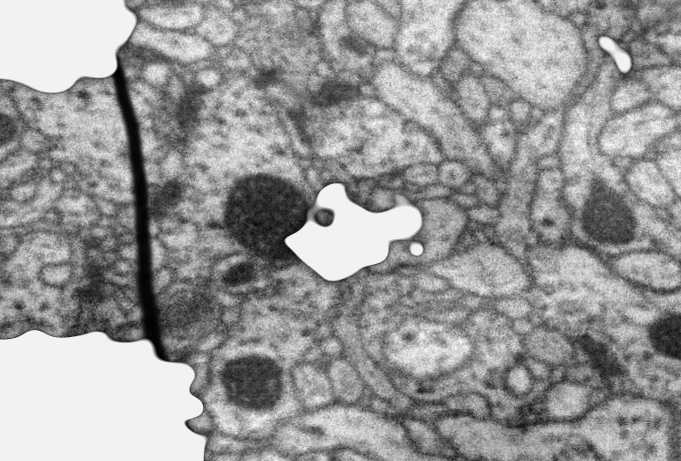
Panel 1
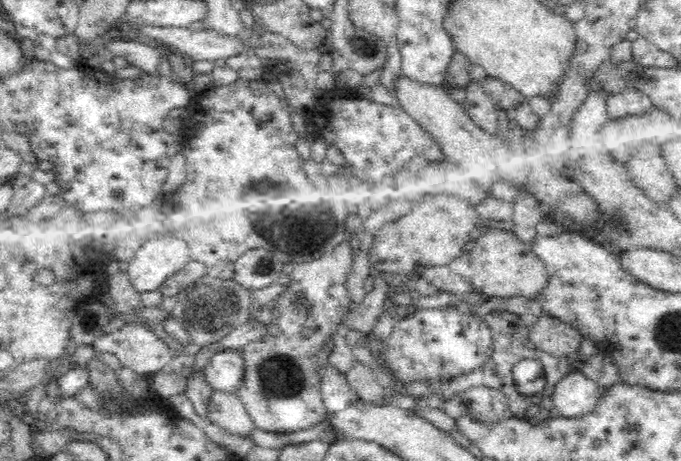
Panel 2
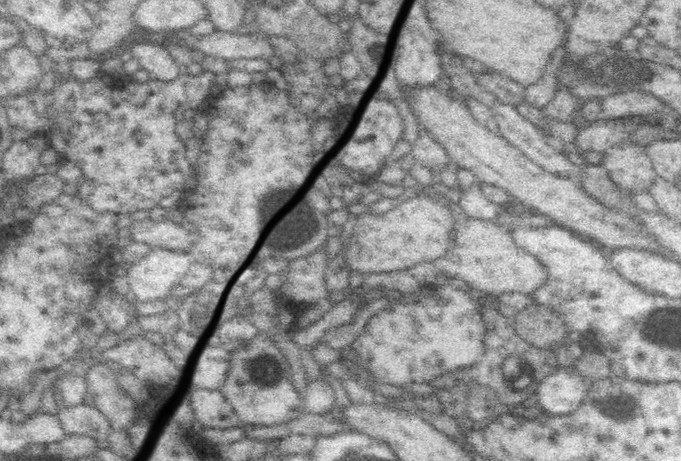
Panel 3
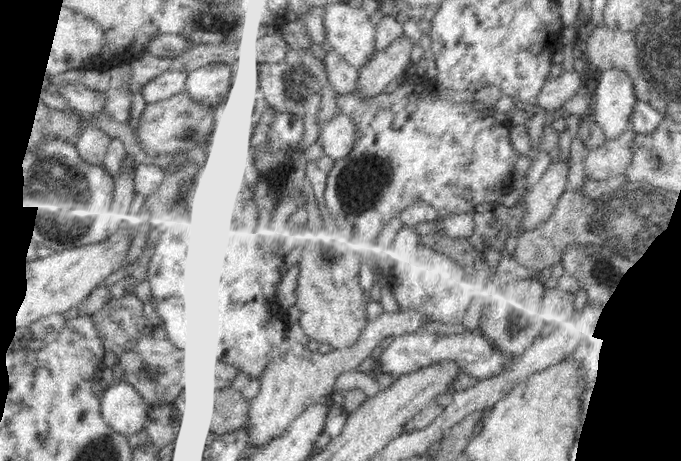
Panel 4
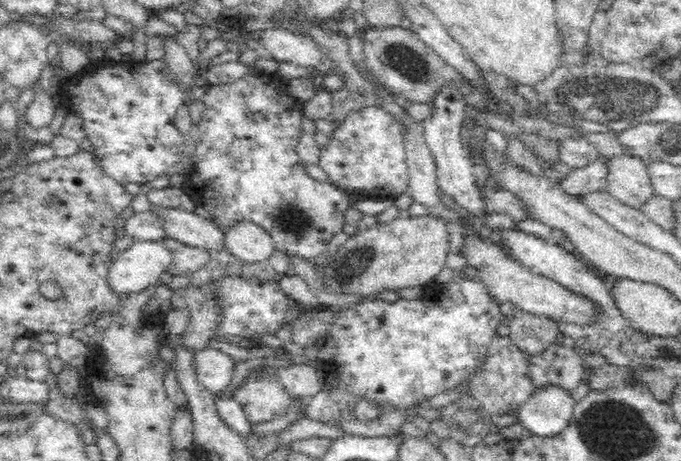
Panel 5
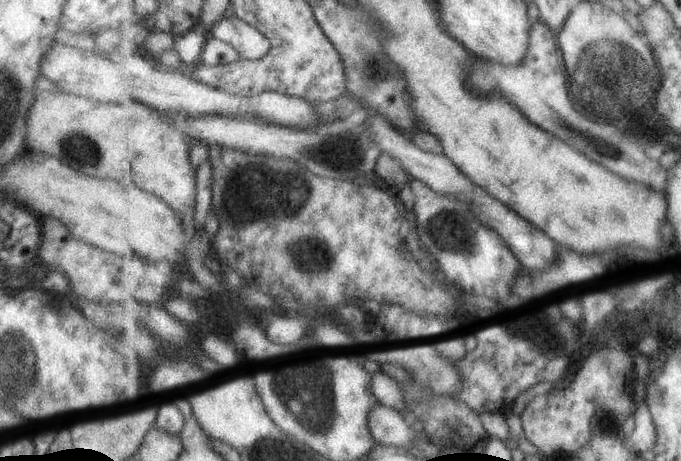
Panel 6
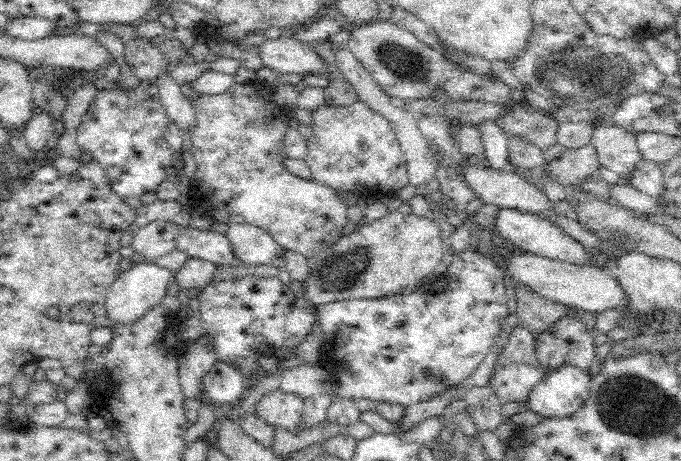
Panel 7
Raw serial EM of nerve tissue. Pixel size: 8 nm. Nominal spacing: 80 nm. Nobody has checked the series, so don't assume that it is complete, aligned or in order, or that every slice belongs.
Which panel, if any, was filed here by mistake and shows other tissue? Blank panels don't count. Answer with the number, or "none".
6

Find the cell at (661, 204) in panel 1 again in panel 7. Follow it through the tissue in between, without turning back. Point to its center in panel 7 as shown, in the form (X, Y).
(617, 150)

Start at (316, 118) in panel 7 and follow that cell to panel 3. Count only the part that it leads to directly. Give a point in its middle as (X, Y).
(364, 131)

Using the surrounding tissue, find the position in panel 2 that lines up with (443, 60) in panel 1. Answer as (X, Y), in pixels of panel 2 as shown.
(445, 59)

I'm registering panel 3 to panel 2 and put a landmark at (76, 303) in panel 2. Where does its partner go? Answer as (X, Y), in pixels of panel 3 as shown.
(77, 308)

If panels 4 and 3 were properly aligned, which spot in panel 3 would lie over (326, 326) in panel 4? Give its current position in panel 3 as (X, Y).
(427, 237)

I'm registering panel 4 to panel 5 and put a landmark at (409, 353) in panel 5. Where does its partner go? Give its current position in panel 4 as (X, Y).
(230, 284)

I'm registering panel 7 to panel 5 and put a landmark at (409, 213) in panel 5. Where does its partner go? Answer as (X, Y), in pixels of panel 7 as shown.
(407, 207)

